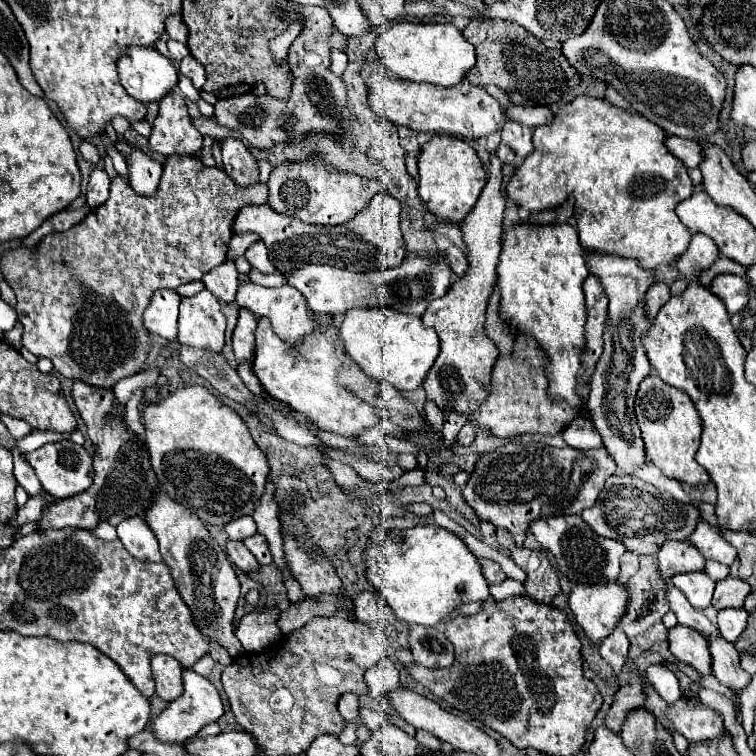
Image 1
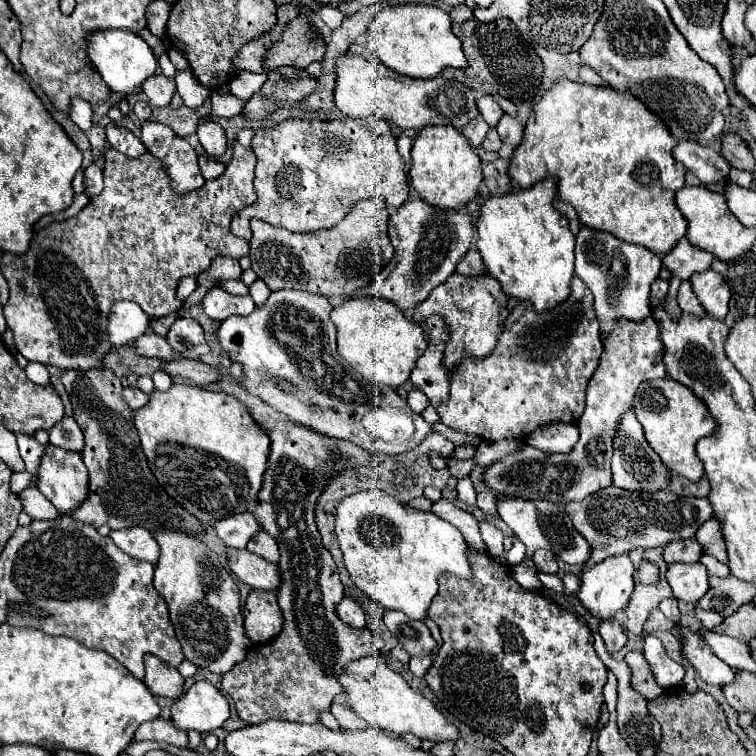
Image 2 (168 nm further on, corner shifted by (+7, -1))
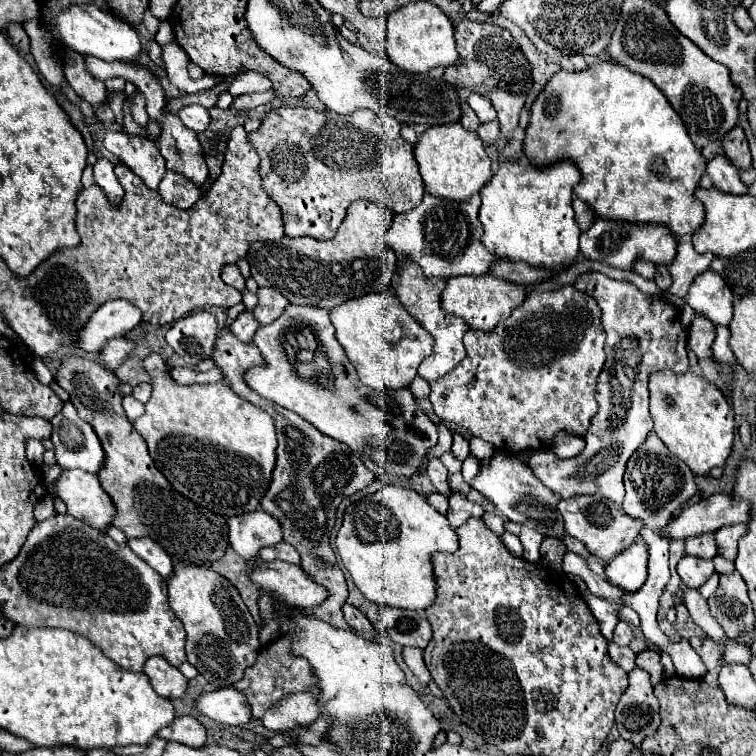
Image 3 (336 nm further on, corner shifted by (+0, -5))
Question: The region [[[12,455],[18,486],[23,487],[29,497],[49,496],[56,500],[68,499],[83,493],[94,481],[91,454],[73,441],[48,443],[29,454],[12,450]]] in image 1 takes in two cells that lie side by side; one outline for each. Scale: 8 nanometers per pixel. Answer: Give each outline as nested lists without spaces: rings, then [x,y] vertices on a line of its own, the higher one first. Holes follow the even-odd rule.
[[[73,441],[48,443],[36,451],[24,454],[25,462],[34,469],[42,488],[48,491],[49,497],[56,500],[68,499],[83,493],[94,481],[94,469],[91,454]]]
[[[12,450],[14,462],[14,474],[18,481],[18,486],[23,487],[29,497],[49,496],[48,491],[42,488],[34,469],[25,462],[25,456],[17,450]]]

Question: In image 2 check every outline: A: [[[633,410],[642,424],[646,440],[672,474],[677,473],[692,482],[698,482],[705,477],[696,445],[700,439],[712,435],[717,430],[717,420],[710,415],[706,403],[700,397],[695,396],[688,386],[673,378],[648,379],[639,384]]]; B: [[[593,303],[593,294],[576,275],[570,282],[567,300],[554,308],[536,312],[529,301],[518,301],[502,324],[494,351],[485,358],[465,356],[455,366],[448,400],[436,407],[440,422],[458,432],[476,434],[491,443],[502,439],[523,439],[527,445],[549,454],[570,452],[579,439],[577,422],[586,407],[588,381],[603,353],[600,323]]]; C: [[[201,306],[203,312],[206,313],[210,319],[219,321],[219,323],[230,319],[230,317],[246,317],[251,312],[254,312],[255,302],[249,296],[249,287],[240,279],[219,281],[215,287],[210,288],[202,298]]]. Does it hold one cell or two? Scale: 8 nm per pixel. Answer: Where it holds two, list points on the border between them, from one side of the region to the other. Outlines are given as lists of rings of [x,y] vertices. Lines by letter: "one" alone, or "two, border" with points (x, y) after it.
A: one
B: two, border (576, 424), (553, 421), (536, 428), (524, 440)
C: two, border (215, 286), (220, 286), (233, 295), (248, 295)

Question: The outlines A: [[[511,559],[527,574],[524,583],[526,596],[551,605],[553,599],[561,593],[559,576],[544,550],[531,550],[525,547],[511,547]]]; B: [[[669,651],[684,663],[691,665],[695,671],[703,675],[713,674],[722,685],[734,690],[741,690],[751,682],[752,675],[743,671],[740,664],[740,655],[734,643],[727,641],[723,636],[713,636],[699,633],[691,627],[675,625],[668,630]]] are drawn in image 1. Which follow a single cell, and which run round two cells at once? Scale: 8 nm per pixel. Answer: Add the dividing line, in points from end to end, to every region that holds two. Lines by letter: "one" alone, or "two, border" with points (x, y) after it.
A: one
B: two, border (704, 634), (703, 636), (710, 655), (711, 673)

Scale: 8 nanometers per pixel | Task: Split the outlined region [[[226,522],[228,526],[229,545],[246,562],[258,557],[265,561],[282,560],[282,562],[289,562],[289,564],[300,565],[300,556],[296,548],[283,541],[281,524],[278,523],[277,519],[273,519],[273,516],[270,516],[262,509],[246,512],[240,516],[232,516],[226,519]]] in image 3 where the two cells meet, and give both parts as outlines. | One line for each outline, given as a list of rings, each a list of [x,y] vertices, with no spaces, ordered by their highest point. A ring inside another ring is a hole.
[[[262,509],[226,519],[229,545],[246,562],[258,557],[259,550],[283,541],[281,524]]]
[[[285,541],[261,548],[258,558],[265,561],[282,560],[282,562],[289,562],[289,564],[300,565],[300,556],[296,548]]]

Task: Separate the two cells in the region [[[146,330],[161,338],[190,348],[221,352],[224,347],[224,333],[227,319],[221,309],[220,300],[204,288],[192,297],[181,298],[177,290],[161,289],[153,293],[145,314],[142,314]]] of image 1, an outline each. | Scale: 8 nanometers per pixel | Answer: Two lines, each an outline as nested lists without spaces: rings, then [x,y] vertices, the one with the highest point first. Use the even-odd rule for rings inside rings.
[[[204,288],[192,297],[182,298],[178,315],[177,342],[190,348],[221,352],[227,319],[220,300]]]
[[[161,289],[153,293],[145,314],[142,314],[146,330],[174,342],[178,336],[178,315],[181,295],[177,290]]]

